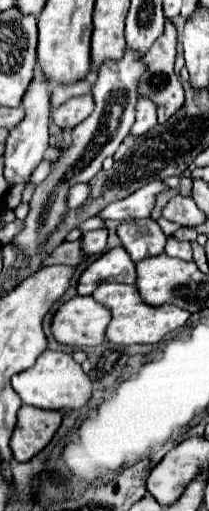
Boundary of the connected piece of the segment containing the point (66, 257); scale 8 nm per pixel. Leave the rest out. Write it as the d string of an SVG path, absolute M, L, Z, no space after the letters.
M63 241L59 247L55 247L55 251L43 259L41 265L79 265L81 263L81 241L75 241L75 243L69 243L69 241Z

